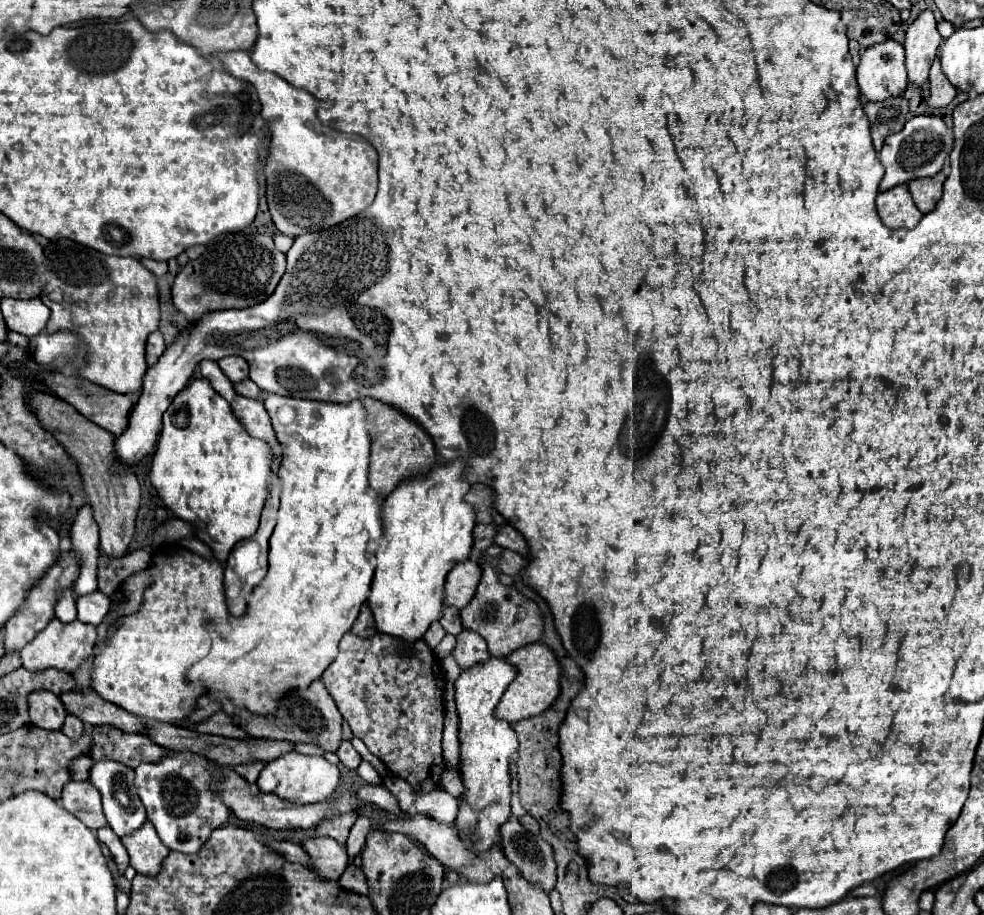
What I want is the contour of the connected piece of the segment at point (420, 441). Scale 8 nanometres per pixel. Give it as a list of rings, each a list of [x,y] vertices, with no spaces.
[[[363,398],[361,402],[371,418],[371,424],[369,424],[369,434],[371,434],[369,490],[373,494],[379,494],[381,498],[387,498],[387,494],[393,492],[393,488],[401,484],[403,480],[409,480],[413,476],[427,474],[429,470],[433,470],[433,466],[437,464],[435,446],[429,434],[417,422],[413,422],[399,410],[373,398]]]

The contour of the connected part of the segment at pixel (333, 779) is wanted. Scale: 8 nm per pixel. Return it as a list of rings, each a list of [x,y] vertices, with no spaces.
[[[287,752],[277,760],[267,762],[257,780],[261,792],[281,796],[283,800],[289,800],[293,804],[321,802],[335,792],[337,784],[339,784],[339,768],[335,764],[327,762],[323,756],[303,756],[297,752]]]

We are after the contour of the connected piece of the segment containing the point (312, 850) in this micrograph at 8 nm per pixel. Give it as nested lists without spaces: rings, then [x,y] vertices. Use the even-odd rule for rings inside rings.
[[[307,838],[303,848],[311,858],[307,868],[311,868],[321,880],[337,882],[349,864],[347,850],[333,838]]]

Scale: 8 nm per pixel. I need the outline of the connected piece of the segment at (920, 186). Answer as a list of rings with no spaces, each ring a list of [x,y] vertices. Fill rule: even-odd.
[[[939,172],[937,176],[933,178],[917,178],[913,182],[909,182],[909,190],[911,190],[911,196],[917,204],[917,208],[927,214],[935,208],[937,200],[941,198],[941,192],[943,192],[943,182],[945,182],[945,174]]]

